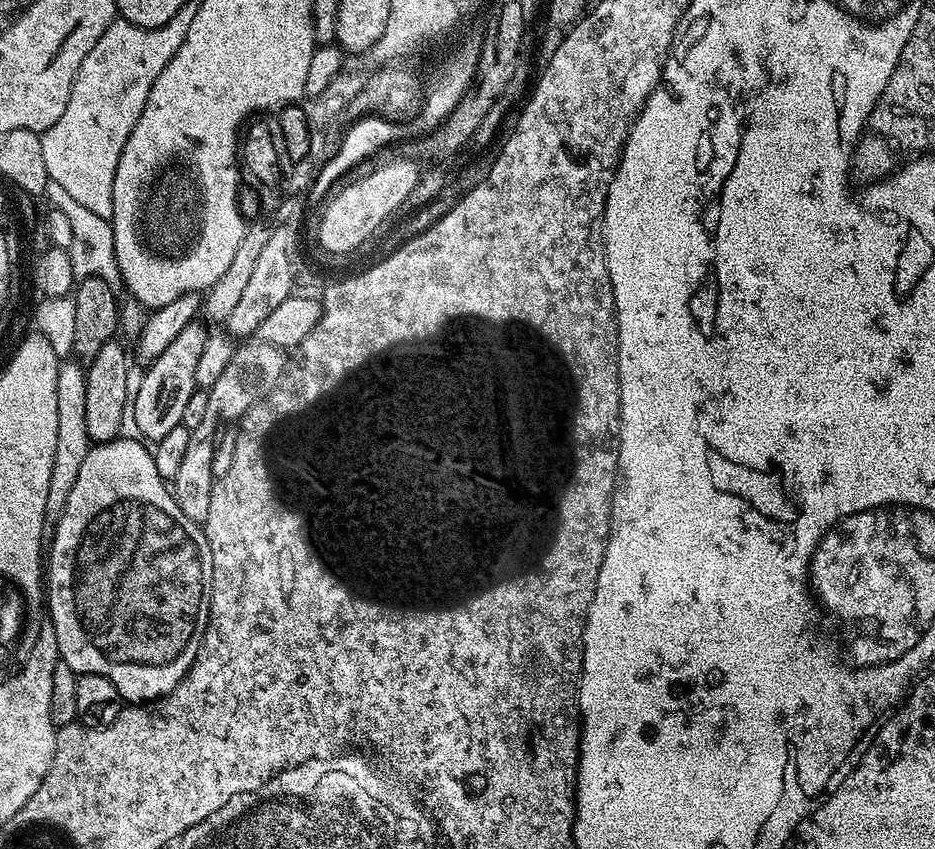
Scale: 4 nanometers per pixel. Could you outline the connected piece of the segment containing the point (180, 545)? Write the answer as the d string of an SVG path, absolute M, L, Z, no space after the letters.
M117 438L107 440L105 444L96 444L88 451L86 462L82 462L82 470L78 470L78 478L70 489L70 496L66 498L60 520L54 525L53 532L56 533L52 536L52 549L46 552L46 612L48 616L52 615L49 616L50 623L54 626L60 660L81 676L102 674L102 678L110 678L110 682L118 686L121 701L133 705L159 701L175 690L178 682L190 670L208 625L212 593L212 559L204 529L197 521L186 518L182 510L178 510L178 502L172 497L169 485L158 474L152 452L143 446L140 440Z

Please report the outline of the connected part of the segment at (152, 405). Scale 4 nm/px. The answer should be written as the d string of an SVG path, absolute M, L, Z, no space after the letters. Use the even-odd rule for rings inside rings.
M200 322L187 324L178 333L178 338L174 338L174 342L170 342L170 346L166 346L166 350L158 354L154 363L144 368L142 386L133 402L134 418L145 441L149 440L148 442L155 444L182 423L182 416L190 396L198 389L196 382L198 357L202 354L209 335L209 329L204 329Z

